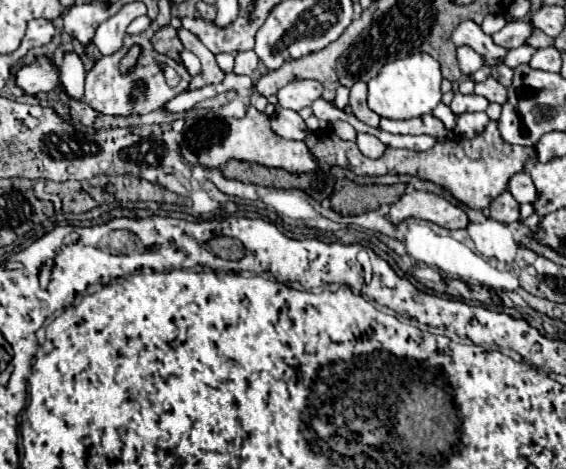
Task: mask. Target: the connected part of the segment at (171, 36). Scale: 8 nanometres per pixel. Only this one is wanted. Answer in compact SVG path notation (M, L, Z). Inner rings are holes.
M169 25L161 27L161 29L153 35L151 43L153 43L153 49L155 49L157 53L165 53L165 55L173 57L175 61L179 61L179 55L177 55L177 53L183 49L183 45L181 45L181 41L179 41L179 37L177 37L177 31L175 31L173 27L169 27Z

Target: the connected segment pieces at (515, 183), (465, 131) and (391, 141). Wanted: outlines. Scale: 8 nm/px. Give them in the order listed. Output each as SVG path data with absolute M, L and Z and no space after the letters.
M517 173L509 179L509 191L519 203L535 203L537 201L537 189L533 187L533 181L527 173Z
M465 113L457 119L457 125L455 125L455 135L457 137L463 137L463 139L471 139L475 135L479 135L485 125L487 125L489 117L487 113Z
M379 131L377 137L387 147L405 147L413 151L427 151L437 143L437 139L433 139L431 135L391 135L387 131Z

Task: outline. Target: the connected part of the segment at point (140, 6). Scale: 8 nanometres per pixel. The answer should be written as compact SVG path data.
M133 1L133 3L123 5L119 9L119 13L115 13L113 17L105 19L97 27L95 37L93 37L93 43L97 45L97 49L101 51L101 55L113 55L113 53L117 53L123 47L123 37L125 37L125 31L129 27L129 23L133 19L137 19L139 15L145 15L145 13L147 13L145 3Z

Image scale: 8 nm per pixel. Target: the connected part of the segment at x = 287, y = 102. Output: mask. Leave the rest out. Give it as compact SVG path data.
M297 79L297 81L291 81L285 87L281 87L277 91L277 99L279 99L281 107L299 111L303 107L309 107L315 99L319 99L321 93L323 93L321 83L317 83L313 79L305 79L305 81Z

